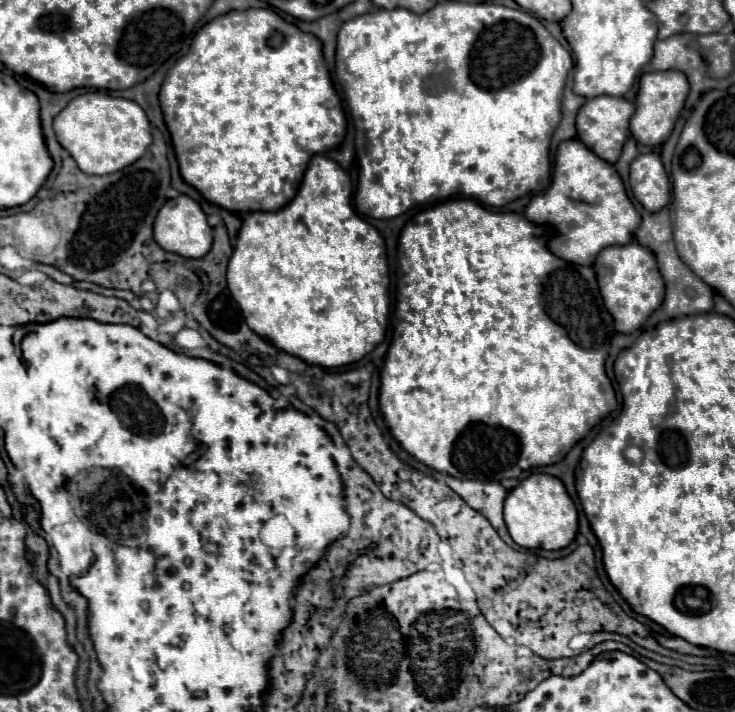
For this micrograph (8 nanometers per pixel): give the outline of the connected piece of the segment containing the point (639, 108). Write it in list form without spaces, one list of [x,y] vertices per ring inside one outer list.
[[[666,70],[666,72],[648,72],[640,80],[640,92],[636,96],[636,114],[630,120],[632,136],[646,146],[660,146],[674,130],[674,124],[684,108],[690,84],[684,72]]]

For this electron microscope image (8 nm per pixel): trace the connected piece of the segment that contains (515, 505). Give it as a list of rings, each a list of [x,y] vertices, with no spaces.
[[[530,474],[514,490],[508,492],[504,504],[504,520],[512,540],[530,550],[560,550],[566,548],[578,532],[578,510],[568,496],[560,478],[550,474]]]

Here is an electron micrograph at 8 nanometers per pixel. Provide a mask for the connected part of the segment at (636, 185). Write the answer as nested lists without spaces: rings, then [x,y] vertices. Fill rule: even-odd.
[[[640,154],[630,164],[630,188],[636,200],[648,210],[658,212],[670,200],[670,180],[658,154]]]

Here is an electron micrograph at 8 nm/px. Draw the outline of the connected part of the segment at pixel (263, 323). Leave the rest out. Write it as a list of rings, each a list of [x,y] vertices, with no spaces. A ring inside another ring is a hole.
[[[316,154],[312,156],[308,170],[304,174],[304,180],[301,181],[298,188],[296,198],[286,204],[284,208],[276,210],[276,212],[250,212],[244,222],[242,228],[238,232],[238,240],[236,240],[236,248],[234,254],[228,261],[228,290],[232,294],[232,298],[236,300],[236,304],[240,306],[240,312],[244,314],[244,320],[248,324],[250,330],[254,330],[258,336],[262,336],[264,340],[268,340],[270,344],[274,344],[276,348],[308,362],[308,364],[316,364],[322,368],[340,368],[352,362],[358,362],[360,358],[364,358],[368,352],[372,352],[386,336],[386,324],[388,324],[388,262],[386,262],[386,248],[384,248],[384,240],[378,234],[378,230],[374,226],[370,226],[368,232],[368,222],[362,220],[356,210],[352,208],[352,180],[350,176],[340,168],[338,162]]]

